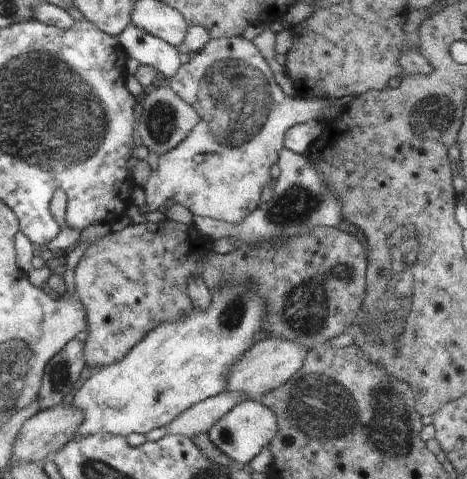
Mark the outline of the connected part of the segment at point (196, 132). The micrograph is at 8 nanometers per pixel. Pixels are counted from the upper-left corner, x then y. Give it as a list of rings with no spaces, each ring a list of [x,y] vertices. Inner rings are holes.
[[[230,37],[230,38],[219,38],[210,39],[197,53],[191,55],[190,62],[186,64],[181,64],[180,68],[176,71],[174,77],[167,81],[169,87],[186,103],[200,115],[200,120],[198,124],[189,132],[189,135],[174,147],[169,150],[166,154],[160,155],[158,157],[158,169],[156,171],[152,170],[151,177],[144,186],[146,194],[146,202],[141,209],[135,210],[138,214],[145,212],[152,212],[158,210],[160,205],[166,202],[167,198],[172,198],[176,204],[188,208],[194,216],[198,215],[201,217],[208,217],[217,221],[224,221],[226,224],[237,225],[241,223],[249,214],[252,214],[254,210],[258,208],[260,202],[260,194],[264,187],[270,187],[269,182],[271,180],[270,167],[272,164],[276,163],[280,154],[280,151],[285,148],[283,143],[284,135],[289,128],[294,125],[299,125],[300,123],[305,123],[308,121],[324,121],[326,119],[333,119],[336,115],[339,115],[344,111],[345,107],[328,108],[327,106],[332,101],[333,98],[326,97],[312,97],[312,98],[294,98],[286,95],[282,89],[278,86],[276,81],[274,81],[274,75],[268,67],[268,63],[262,53],[252,44],[252,41],[245,39],[244,37]],[[320,114],[324,114],[324,118],[320,119]]]

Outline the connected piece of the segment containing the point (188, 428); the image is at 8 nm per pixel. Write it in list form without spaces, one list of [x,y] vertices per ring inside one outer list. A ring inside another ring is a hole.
[[[222,392],[219,395],[189,406],[178,413],[164,428],[166,435],[180,435],[189,439],[209,430],[231,408],[245,397],[241,393]]]

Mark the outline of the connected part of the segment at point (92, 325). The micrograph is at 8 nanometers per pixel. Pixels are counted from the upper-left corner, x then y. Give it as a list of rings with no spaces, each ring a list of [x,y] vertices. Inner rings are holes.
[[[170,220],[163,224],[132,223],[123,231],[112,231],[112,234],[94,243],[85,257],[79,260],[74,272],[75,294],[88,316],[88,338],[83,342],[87,366],[102,368],[120,363],[158,325],[174,324],[174,321],[190,316],[193,305],[187,293],[187,281],[201,276],[203,263],[212,252],[213,243],[214,239],[201,235],[193,224]]]

